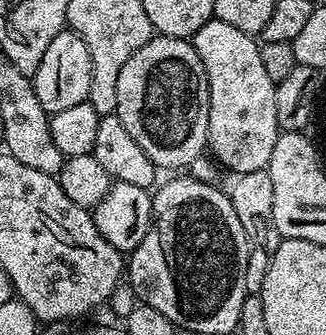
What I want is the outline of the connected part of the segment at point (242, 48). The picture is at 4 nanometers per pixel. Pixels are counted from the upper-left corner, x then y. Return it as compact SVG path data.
M212 19L190 38L190 43L203 60L209 83L207 149L210 156L224 170L232 169L232 174L235 175L266 169L269 155L273 155L273 146L276 145L281 130L277 123L276 82L269 79L265 66L261 64L260 42L250 33L237 31L237 27L233 27L230 23Z

